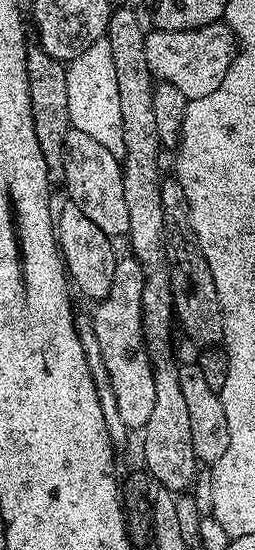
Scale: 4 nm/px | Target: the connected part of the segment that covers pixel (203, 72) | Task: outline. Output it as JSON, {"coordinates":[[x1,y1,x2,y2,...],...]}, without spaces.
{"coordinates":[[222,21,186,31,150,30,145,37,145,48,147,49,147,65,154,80,170,83,175,89,179,89,188,101,207,97,207,93,215,93,215,89,219,89,223,77,229,72,233,59,237,56,239,44,236,33,229,28,228,23]]}

